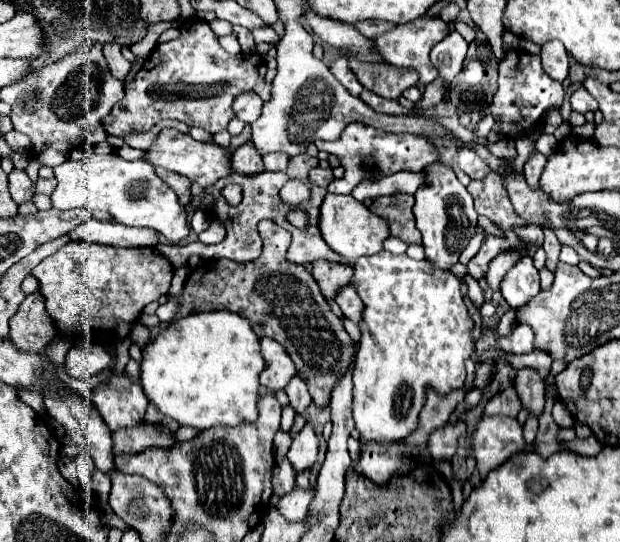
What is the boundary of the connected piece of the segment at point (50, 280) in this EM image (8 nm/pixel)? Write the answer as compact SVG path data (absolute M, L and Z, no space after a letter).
M70 241L64 247L60 247L54 255L40 261L32 269L32 275L40 283L40 293L44 295L46 311L52 317L58 335L70 341L88 337L88 341L98 343L98 345L116 345L130 335L140 311L148 303L158 301L160 295L168 293L174 269L152 247L118 249L118 247L96 245L96 243L86 243L86 241Z

